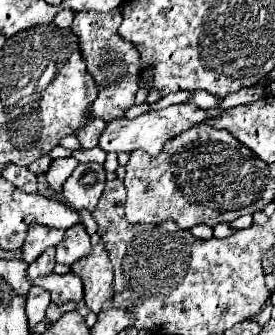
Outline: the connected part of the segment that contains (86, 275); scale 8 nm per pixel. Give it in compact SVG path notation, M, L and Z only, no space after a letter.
M103 242L93 246L91 254L77 260L71 270L83 280L85 286L85 304L95 314L101 310L103 302L113 298L113 268L103 248Z

